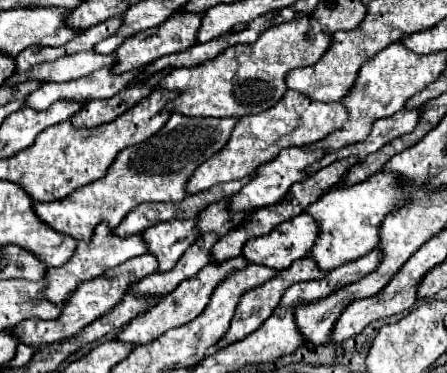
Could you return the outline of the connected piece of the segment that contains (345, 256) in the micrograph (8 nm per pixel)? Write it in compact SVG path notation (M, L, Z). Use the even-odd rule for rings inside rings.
M376 173L364 183L356 183L352 187L340 187L328 191L322 199L306 207L306 213L314 217L318 223L318 239L314 241L308 257L314 259L320 271L332 271L344 263L360 259L362 255L370 253L378 245L378 229L386 213L390 213L392 205L400 199L406 199L408 193L392 173Z

